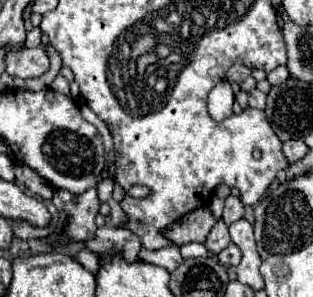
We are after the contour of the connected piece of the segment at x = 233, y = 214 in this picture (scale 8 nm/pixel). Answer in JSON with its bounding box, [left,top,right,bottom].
[223,195,245,225]

